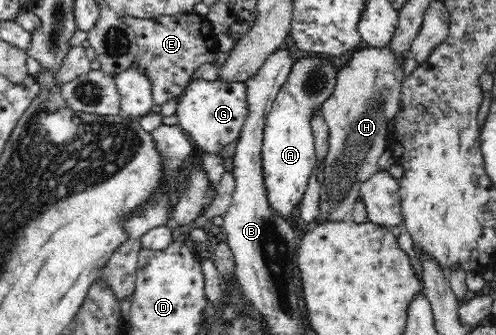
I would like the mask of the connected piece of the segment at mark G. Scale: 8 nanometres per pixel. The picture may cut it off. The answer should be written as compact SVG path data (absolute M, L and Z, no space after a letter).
M222 77L213 81L192 79L177 99L175 115L178 117L180 129L195 148L202 148L209 153L219 153L224 146L238 139L250 114L246 82L227 82Z

